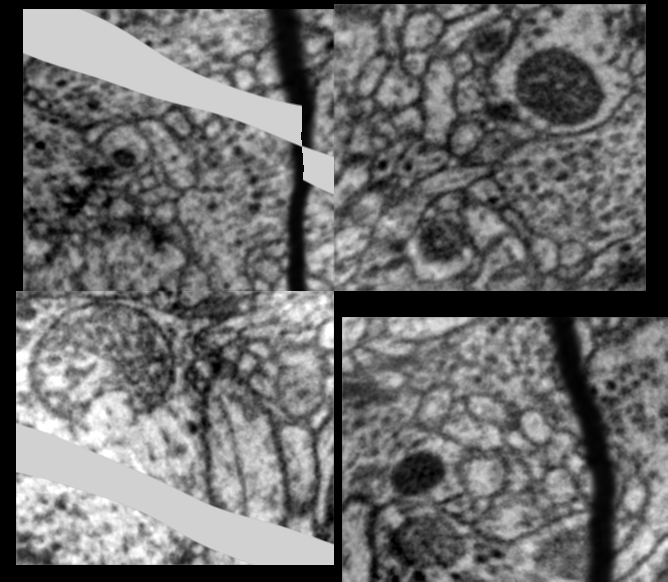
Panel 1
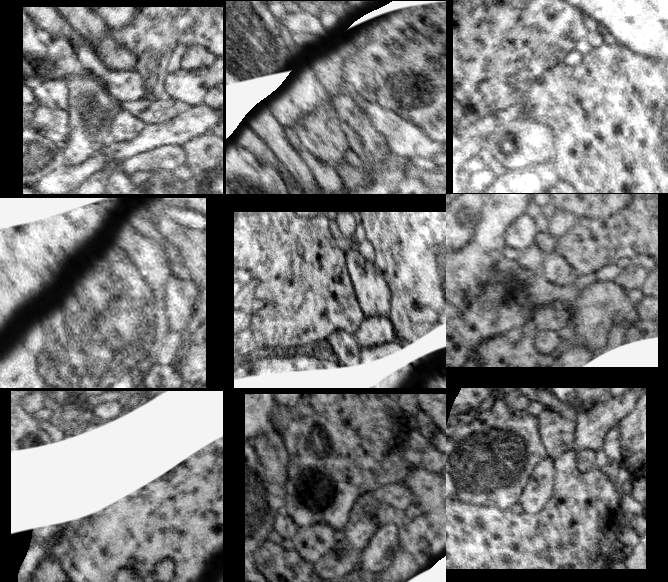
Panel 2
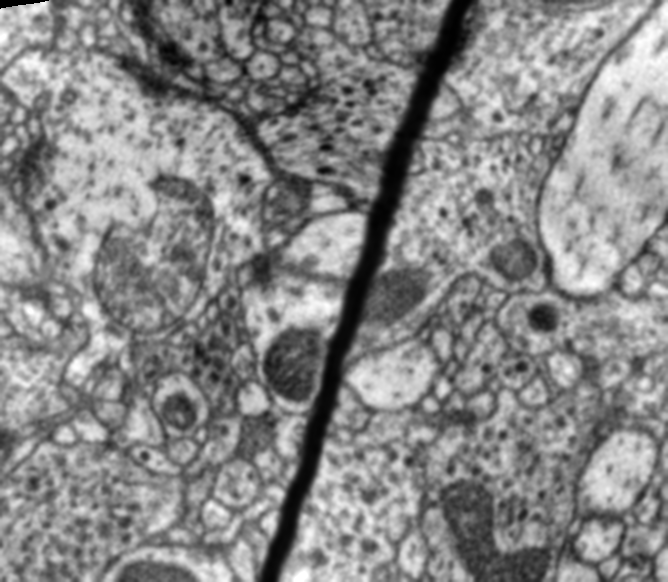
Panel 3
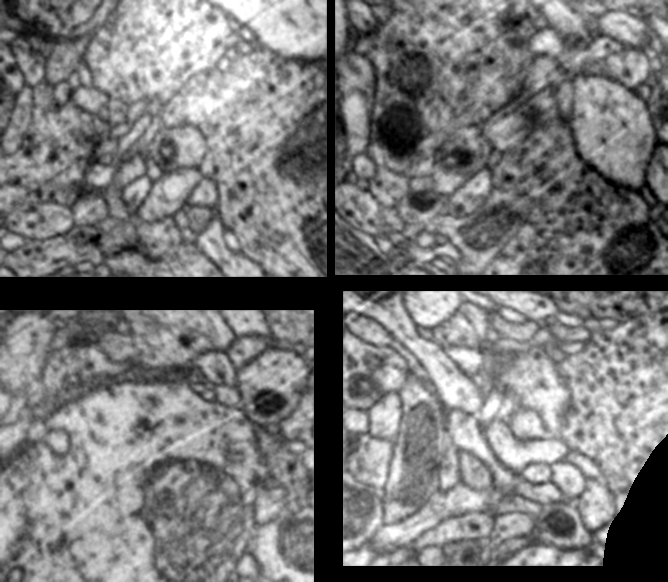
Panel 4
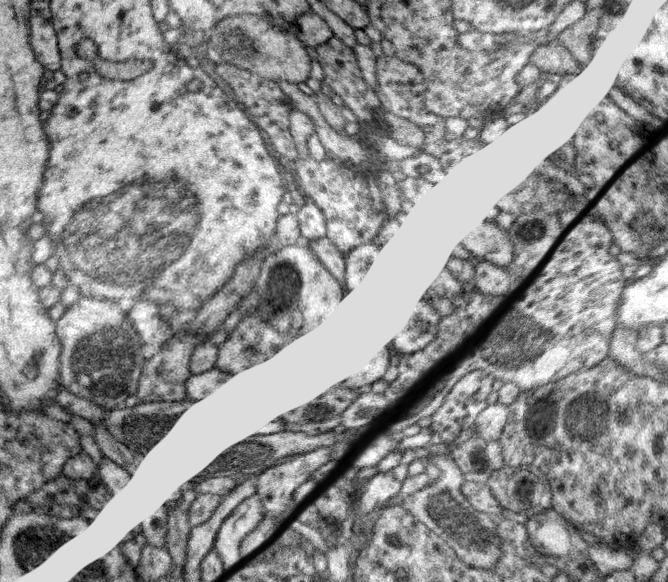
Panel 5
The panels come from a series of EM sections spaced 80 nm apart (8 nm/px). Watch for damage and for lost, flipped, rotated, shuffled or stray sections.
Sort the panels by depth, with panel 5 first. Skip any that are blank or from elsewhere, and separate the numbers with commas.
5, 4, 2, 1, 3

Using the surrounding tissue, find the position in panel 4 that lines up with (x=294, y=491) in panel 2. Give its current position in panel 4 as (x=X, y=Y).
(x=377, y=131)

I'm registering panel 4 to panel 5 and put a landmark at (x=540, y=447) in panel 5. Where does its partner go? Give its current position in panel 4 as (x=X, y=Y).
(x=427, y=133)

